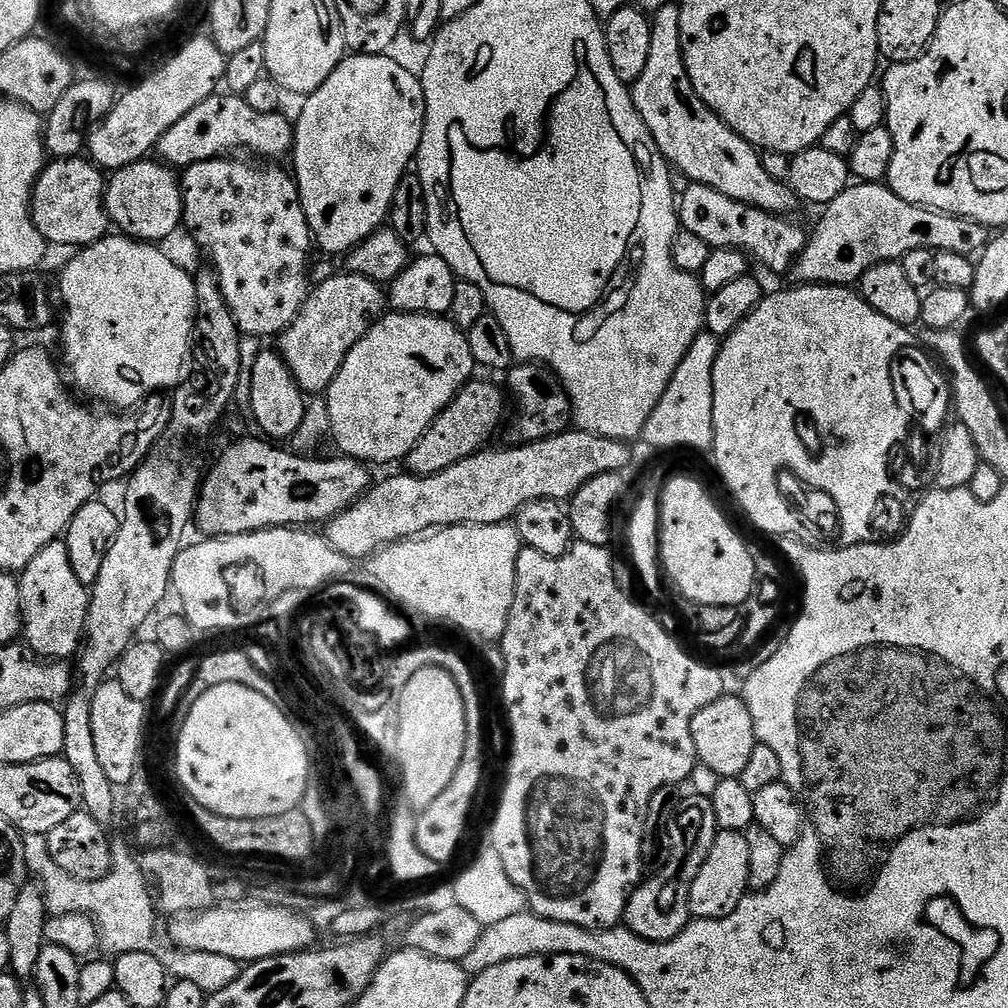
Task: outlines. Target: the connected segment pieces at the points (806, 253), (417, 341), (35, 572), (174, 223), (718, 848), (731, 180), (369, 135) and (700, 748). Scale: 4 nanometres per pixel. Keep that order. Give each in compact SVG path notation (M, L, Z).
M859 182L853 183L842 194L838 194L838 198L834 198L834 202L830 202L823 209L824 212L820 216L820 221L816 224L816 229L811 229L808 237L808 242L805 244L802 254L796 259L794 265L794 273L801 285L806 284L831 284L833 286L852 286L860 281L862 274L866 274L866 270L870 270L870 266L875 264L881 264L887 260L900 261L906 254L910 254L910 250L926 250L931 248L933 252L953 252L954 254L962 254L963 256L975 257L977 254L984 251L988 246L990 239L989 229L985 228L983 224L974 222L973 220L967 220L961 216L951 216L948 212L933 212L930 208L921 208L918 204L911 204L906 202L902 198L898 198L898 194L894 194L887 183L881 182L879 184L861 184Z
M389 311L380 317L373 324L372 329L352 347L350 354L346 354L346 362L342 362L342 366L338 370L338 374L334 378L334 382L328 387L326 399L328 401L328 409L330 410L330 426L332 427L330 436L343 455L349 456L352 460L359 460L365 465L372 464L392 464L395 460L403 461L409 454L410 450L414 450L414 446L422 437L428 427L442 414L442 410L446 410L446 406L464 389L464 385L473 379L474 373L477 371L478 365L474 354L470 354L470 342L466 335L465 329L459 328L457 324L452 323L451 319L445 318L443 315L430 316L418 312L397 312Z
M63 539L47 544L19 573L20 610L22 613L22 640L28 643L27 651L48 662L68 662L79 653L88 630L89 585L78 582L74 566L70 566L68 545Z
M145 158L111 173L104 189L104 205L109 221L123 235L141 242L164 242L181 227L184 218L180 180L177 173L163 162Z
M717 831L714 846L710 846L710 854L706 854L706 862L702 862L702 870L698 870L698 878L694 878L690 898L689 913L697 920L721 920L734 910L738 910L738 902L749 895L750 889L750 846L748 837L742 832Z
M666 2L661 8L655 9L654 15L651 17L652 22L652 33L650 34L650 58L646 58L646 70L642 70L642 78L638 78L636 83L631 85L630 91L632 94L632 101L634 106L638 110L638 114L642 118L644 125L650 130L650 134L654 138L656 143L656 148L664 156L665 160L668 161L669 165L675 171L681 172L684 176L687 176L689 181L693 184L705 184L710 186L714 190L718 190L718 194L726 194L726 198L734 198L738 202L743 204L749 204L754 206L758 210L766 210L770 214L775 216L783 216L785 218L791 217L793 214L792 211L796 207L801 207L802 201L797 198L794 194L794 190L789 188L787 183L782 180L775 180L770 178L770 174L766 174L764 169L764 162L761 156L761 153L757 149L753 148L751 144L746 143L743 138L735 132L733 128L724 120L719 120L717 116L709 110L709 108L704 105L702 98L698 98L698 94L692 88L692 83L690 78L686 74L686 66L684 65L684 55L682 54L682 42L680 41L680 9L675 3Z
M348 54L340 61L339 66L332 71L330 78L326 78L326 82L322 82L322 86L318 86L318 90L308 93L303 101L304 109L300 112L300 117L294 120L294 139L292 141L292 151L290 153L290 161L296 167L294 171L294 179L298 190L300 191L300 201L302 202L302 210L306 214L306 222L308 228L314 237L315 247L321 248L324 252L329 252L332 256L343 257L345 254L357 248L362 241L379 232L385 227L386 221L389 219L392 211L392 203L394 202L394 190L398 190L398 182L402 182L402 178L409 175L410 169L413 167L416 151L420 149L422 142L422 130L424 129L424 119L426 118L426 102L424 101L424 87L420 85L420 76L412 73L410 69L403 68L396 60L391 60L391 55L381 54L379 56L365 56L363 54Z
M725 694L719 696L710 706L702 706L692 719L692 737L697 761L713 772L716 778L739 778L750 762L750 754L758 743L754 730L754 718L739 695Z

